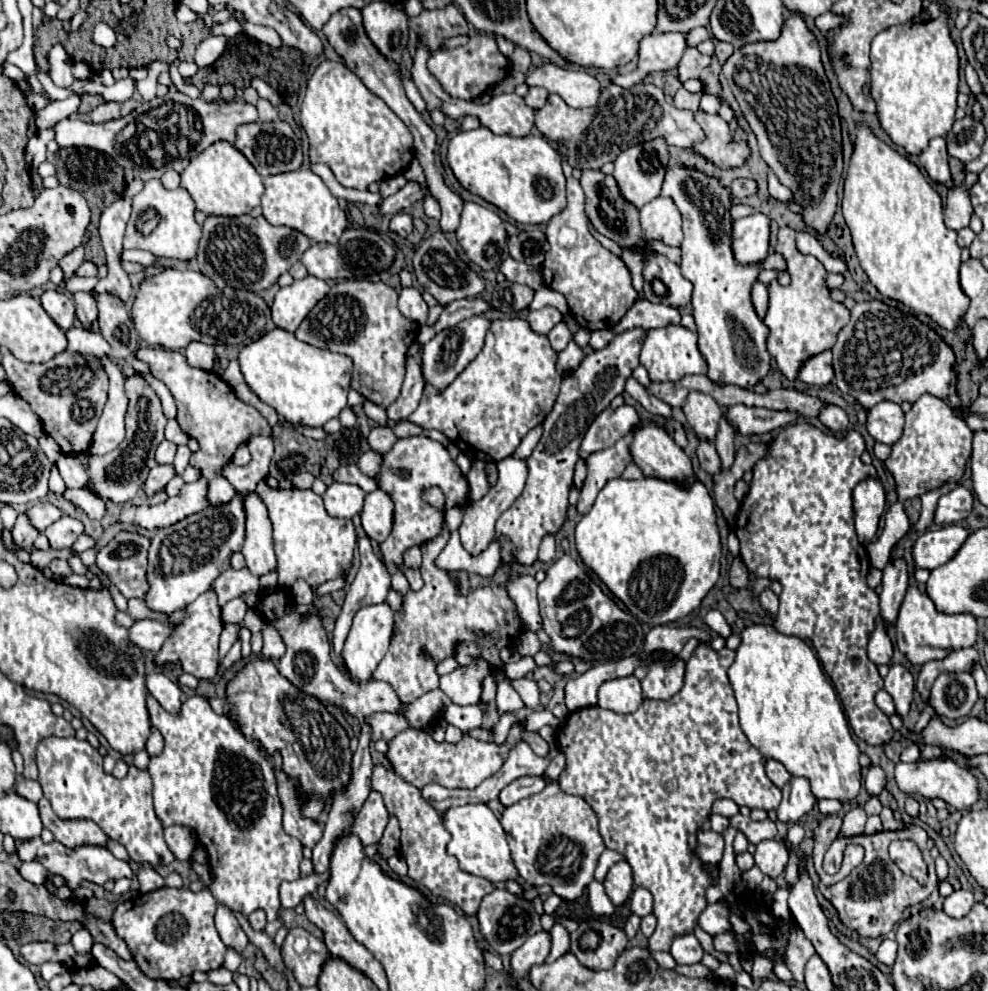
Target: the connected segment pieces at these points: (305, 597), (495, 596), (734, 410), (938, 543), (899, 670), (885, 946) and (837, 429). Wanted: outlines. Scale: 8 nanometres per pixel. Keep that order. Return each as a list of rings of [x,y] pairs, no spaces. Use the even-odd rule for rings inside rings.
[[[298,579],[291,588],[293,599],[296,603],[311,603],[313,601],[314,595],[312,588],[303,580]]]
[[[443,523],[441,533],[421,545],[421,577],[425,585],[421,591],[407,591],[407,595],[403,597],[403,607],[395,611],[391,647],[373,673],[373,679],[387,681],[403,703],[411,703],[423,693],[439,687],[439,673],[435,667],[443,659],[455,657],[457,643],[473,641],[481,647],[479,657],[489,661],[493,669],[503,671],[505,663],[501,661],[499,653],[503,649],[513,649],[523,633],[523,621],[505,585],[489,585],[467,595],[459,595],[459,585],[449,575],[449,571],[435,567],[435,557],[445,549],[449,537],[451,531]],[[479,631],[485,631],[487,635],[479,635]]]
[[[731,405],[723,411],[723,415],[727,417],[727,421],[731,421],[731,425],[735,425],[735,431],[741,435],[771,433],[799,419],[797,413],[757,409],[757,407],[747,407],[747,405]]]
[[[943,525],[935,531],[925,531],[913,545],[915,565],[923,569],[945,565],[947,561],[951,561],[951,557],[955,557],[969,533],[971,531],[961,525]]]
[[[891,665],[889,673],[885,677],[885,691],[893,697],[897,713],[901,717],[907,715],[911,701],[913,701],[915,681],[913,681],[913,675],[903,665]]]
[[[885,939],[875,955],[877,955],[877,959],[879,959],[881,963],[885,963],[885,965],[891,967],[891,965],[895,963],[895,957],[897,957],[897,943],[891,941],[891,939]]]
[[[827,405],[827,407],[823,407],[821,413],[819,413],[819,421],[821,421],[827,429],[831,429],[833,433],[841,433],[841,431],[845,431],[847,425],[849,425],[847,413],[845,413],[841,407],[837,407],[837,405]]]

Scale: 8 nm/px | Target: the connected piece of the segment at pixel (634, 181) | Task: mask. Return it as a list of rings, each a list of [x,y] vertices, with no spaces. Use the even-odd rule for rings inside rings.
[[[659,137],[655,141],[645,141],[645,143],[639,143],[637,147],[631,147],[627,151],[623,151],[615,159],[613,177],[615,177],[623,197],[629,203],[633,203],[637,209],[641,209],[645,203],[659,197],[667,167],[669,167],[669,149],[667,149],[667,143],[663,141],[663,137]]]

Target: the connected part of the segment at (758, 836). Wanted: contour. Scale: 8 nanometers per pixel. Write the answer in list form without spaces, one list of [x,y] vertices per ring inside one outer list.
[[[739,813],[739,815],[731,817],[731,827],[743,831],[749,843],[759,843],[763,839],[775,839],[777,837],[777,827],[771,819],[753,821],[751,817],[745,817]]]

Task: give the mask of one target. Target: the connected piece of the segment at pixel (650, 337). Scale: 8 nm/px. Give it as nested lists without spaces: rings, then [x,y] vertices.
[[[681,325],[649,329],[645,343],[643,343],[643,351],[641,351],[641,365],[649,371],[649,377],[653,383],[677,381],[677,379],[681,379],[685,375],[693,375],[693,373],[707,373],[707,363],[697,349],[697,333],[689,331]]]

